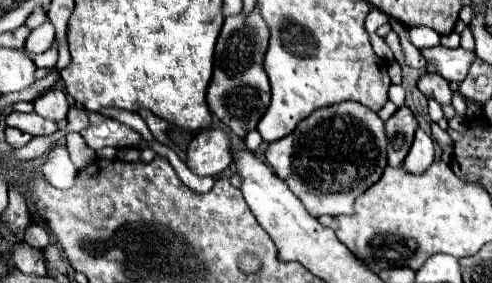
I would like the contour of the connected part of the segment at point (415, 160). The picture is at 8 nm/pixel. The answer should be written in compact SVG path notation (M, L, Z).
M419 127L415 133L415 141L411 145L411 151L405 157L403 167L407 171L413 171L413 173L423 173L433 163L433 155L435 155L433 139Z

